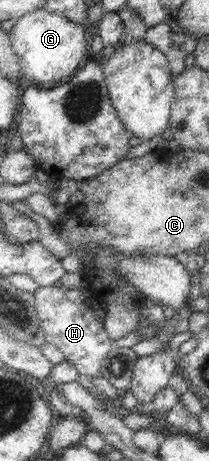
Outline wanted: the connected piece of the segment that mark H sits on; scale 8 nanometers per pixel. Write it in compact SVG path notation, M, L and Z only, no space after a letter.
M51 286L39 287L34 293L36 298L35 311L45 338L49 344L53 344L64 354L65 361L71 361L79 374L92 378L102 376L102 364L104 356L112 349L112 340L106 332L103 320L97 317L86 303L75 303L65 295L64 288Z

